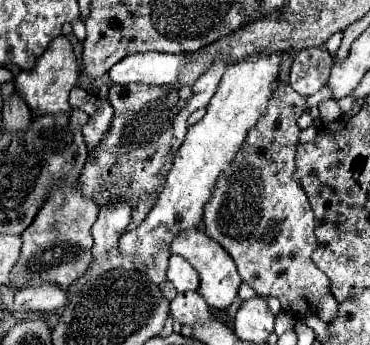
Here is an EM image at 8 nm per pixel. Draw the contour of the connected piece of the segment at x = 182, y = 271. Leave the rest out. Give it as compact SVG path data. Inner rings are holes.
M172 254L170 256L170 264L168 264L168 280L174 284L174 288L178 292L188 292L188 290L198 290L200 286L200 276L198 272L192 268L192 264L178 256Z

